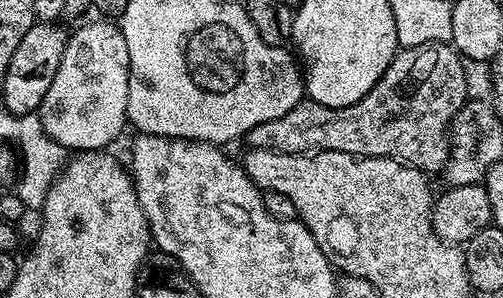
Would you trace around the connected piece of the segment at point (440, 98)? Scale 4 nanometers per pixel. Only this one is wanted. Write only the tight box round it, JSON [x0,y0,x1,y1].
[246,42,468,168]

